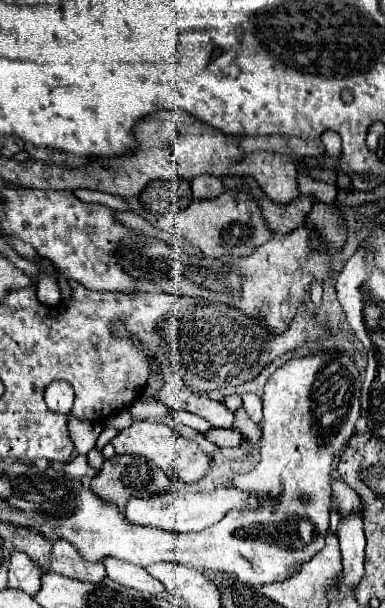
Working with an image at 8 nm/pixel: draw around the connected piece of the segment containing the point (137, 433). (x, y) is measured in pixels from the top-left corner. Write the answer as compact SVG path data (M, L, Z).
M145 423L145 425L127 427L113 439L113 445L115 445L117 455L121 455L121 453L147 455L147 459L155 461L155 465L159 469L163 469L169 479L181 477L183 483L189 483L189 485L195 485L199 479L203 479L209 469L209 457L197 447L197 443L183 439L175 429L171 429L167 425Z

